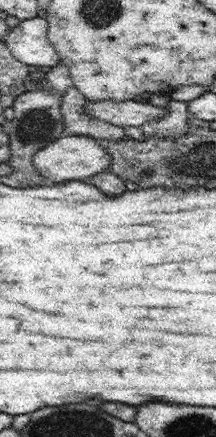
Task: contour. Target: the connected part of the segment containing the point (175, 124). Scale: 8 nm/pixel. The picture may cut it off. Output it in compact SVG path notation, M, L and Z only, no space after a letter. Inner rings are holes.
M172 101L166 107L166 115L158 123L142 123L140 131L144 137L180 137L188 133L188 103L184 101Z

